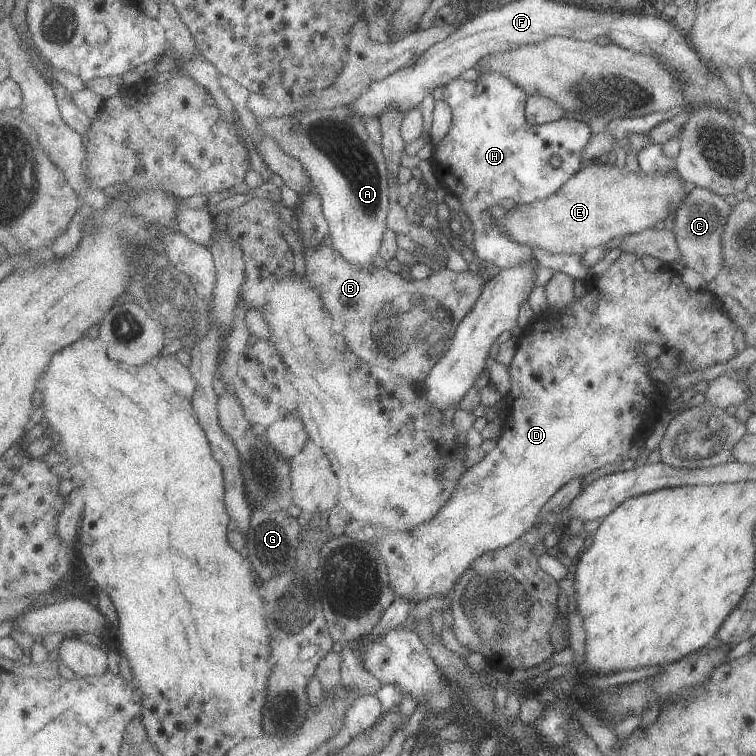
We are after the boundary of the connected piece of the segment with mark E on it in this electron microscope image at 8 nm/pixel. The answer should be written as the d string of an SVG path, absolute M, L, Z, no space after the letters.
M587 160L587 166L578 170L578 173L574 174L557 194L553 194L547 200L527 204L518 203L515 208L507 211L503 218L499 218L497 223L511 236L511 240L519 244L541 248L547 253L583 255L595 246L608 244L611 238L639 234L649 226L653 228L657 222L663 222L667 216L674 216L679 202L683 202L683 198L689 194L689 187L677 176L675 170L645 174L639 169L635 173L627 170L624 165Z

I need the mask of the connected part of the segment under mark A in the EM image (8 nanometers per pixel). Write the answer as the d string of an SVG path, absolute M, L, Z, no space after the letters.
M348 106L333 109L299 111L281 118L261 120L260 127L267 136L275 138L279 146L293 158L303 163L323 201L325 218L330 223L330 236L335 250L347 258L353 266L371 268L381 252L383 236L387 230L389 210L389 172L382 145L377 145L365 128L365 118L355 114Z

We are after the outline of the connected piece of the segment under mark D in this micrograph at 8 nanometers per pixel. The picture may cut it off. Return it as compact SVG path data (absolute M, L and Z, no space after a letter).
M621 253L616 260L611 263L605 273L595 279L590 279L586 284L587 292L582 297L579 294L575 294L575 278L564 274L562 272L555 272L550 278L550 281L546 284L547 304L548 308L537 318L534 318L524 329L523 334L516 339L517 349L509 370L511 370L511 382L512 389L510 394L511 403L511 416L509 420L506 420L506 427L504 428L503 436L500 438L497 448L487 453L487 456L472 465L463 473L462 481L459 482L459 490L455 494L455 498L451 498L447 502L447 506L443 506L443 510L431 520L431 522L425 522L423 526L417 526L415 530L411 532L401 532L401 530L391 530L391 528L377 528L375 524L371 522L363 522L355 520L353 518L346 524L345 533L351 538L359 539L360 541L373 544L383 560L387 562L389 566L389 582L391 586L395 586L395 594L403 600L409 600L409 602L423 602L423 600L429 600L433 596L447 596L450 600L454 597L455 586L459 577L463 573L474 565L474 562L482 557L485 553L505 548L519 538L523 536L528 530L531 530L535 525L539 523L540 514L543 508L547 506L547 502L551 500L561 490L567 482L571 482L573 478L582 478L585 474L591 474L592 470L597 470L605 464L613 464L613 462L622 462L627 459L627 452L631 446L631 440L633 440L633 434L635 434L635 428L639 430L639 426L643 424L643 418L645 420L653 420L657 414L659 414L659 404L654 402L648 402L647 398L653 396L659 390L657 389L658 383L651 379L649 376L649 367L647 366L647 356L643 354L641 346L645 344L653 343L657 344L667 350L675 350L678 354L678 359L683 362L685 366L691 362L691 368L695 370L703 370L703 368L711 367L711 364L725 363L727 360L737 356L747 346L745 342L746 329L740 328L735 324L735 320L731 320L727 314L725 314L722 308L722 303L715 295L712 295L707 290L697 290L697 292L689 290L680 279L678 273L669 267L662 267L654 272L650 272L643 267L641 260L635 255L629 253Z

